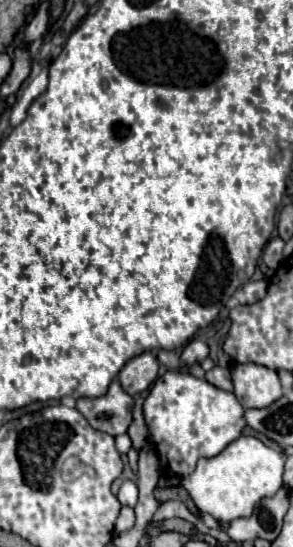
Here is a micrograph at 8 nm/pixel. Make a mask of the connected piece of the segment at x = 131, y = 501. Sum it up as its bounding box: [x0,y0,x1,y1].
[116,480,138,506]

